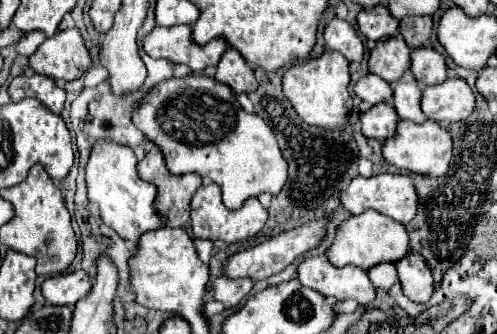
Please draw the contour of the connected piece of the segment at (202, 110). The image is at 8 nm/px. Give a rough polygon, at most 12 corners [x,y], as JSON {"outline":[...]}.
{"outline":[[171,78],[135,126],[171,174],[221,186],[231,210],[275,194],[287,162],[227,84]]}

